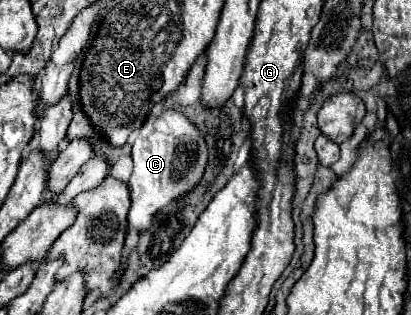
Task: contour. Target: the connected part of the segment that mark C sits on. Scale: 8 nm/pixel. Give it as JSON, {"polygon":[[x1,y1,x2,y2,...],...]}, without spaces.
{"polygon":[[167,109,159,117,149,115,141,127,139,137,133,143,133,173,129,177,131,189,131,209,127,215,129,227,137,233,143,233,147,225,155,219,155,215,187,195,199,185,207,165,209,165,209,147,205,141,205,133,181,111]]}

